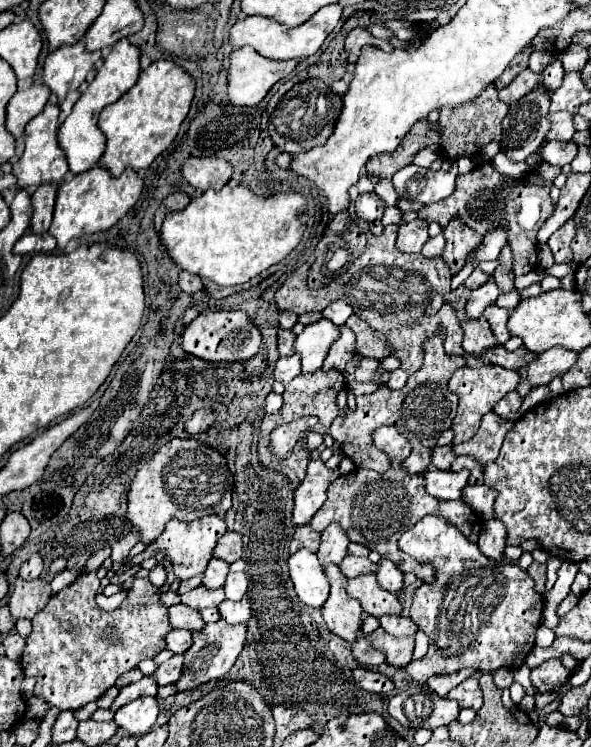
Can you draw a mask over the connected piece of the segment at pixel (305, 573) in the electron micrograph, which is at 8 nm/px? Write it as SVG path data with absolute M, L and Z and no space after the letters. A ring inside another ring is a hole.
M307 548L289 558L289 574L297 596L311 608L321 608L329 598L329 580L317 556Z

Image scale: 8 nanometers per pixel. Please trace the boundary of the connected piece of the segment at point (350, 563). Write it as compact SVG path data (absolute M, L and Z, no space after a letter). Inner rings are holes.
M347 556L341 564L339 564L341 572L347 578L355 578L361 574L371 574L377 572L377 564L373 564L369 558L359 558L359 556Z

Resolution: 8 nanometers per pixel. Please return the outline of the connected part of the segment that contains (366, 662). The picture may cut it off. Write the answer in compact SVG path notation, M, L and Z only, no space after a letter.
M359 636L355 640L353 656L367 668L375 668L375 666L381 666L385 662L385 654L381 650L377 650L375 646L371 646L363 636Z

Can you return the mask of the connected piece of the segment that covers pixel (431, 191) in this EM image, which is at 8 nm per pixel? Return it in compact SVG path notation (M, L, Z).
M445 160L439 172L409 164L399 172L395 172L393 186L399 198L431 204L431 202L445 200L447 196L453 194L455 178L457 178L457 162Z

